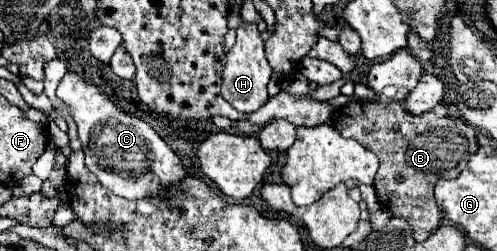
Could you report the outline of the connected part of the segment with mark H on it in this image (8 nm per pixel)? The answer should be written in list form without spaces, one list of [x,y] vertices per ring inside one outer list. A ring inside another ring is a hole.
[[[241,23],[237,27],[237,41],[227,51],[227,61],[223,67],[223,81],[221,81],[221,95],[241,113],[257,111],[267,99],[267,83],[271,77],[271,67],[265,57],[265,43],[255,23]]]

